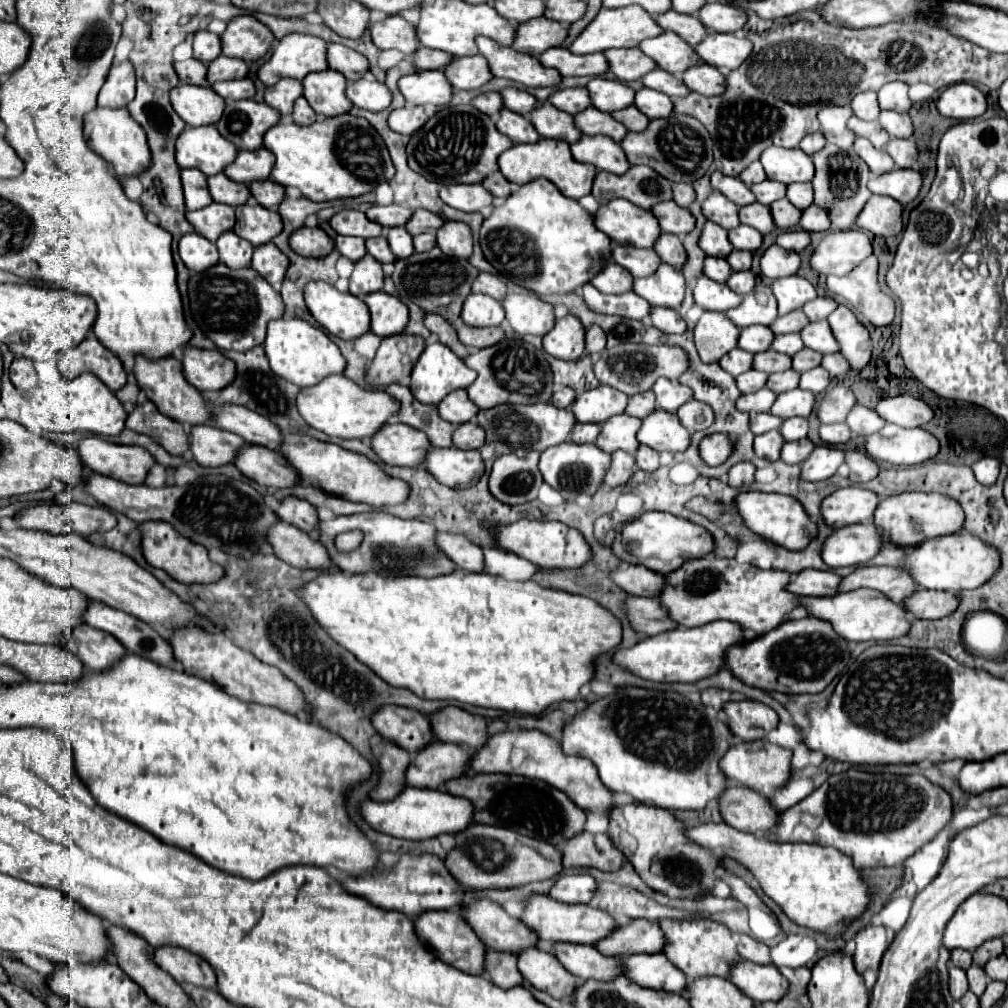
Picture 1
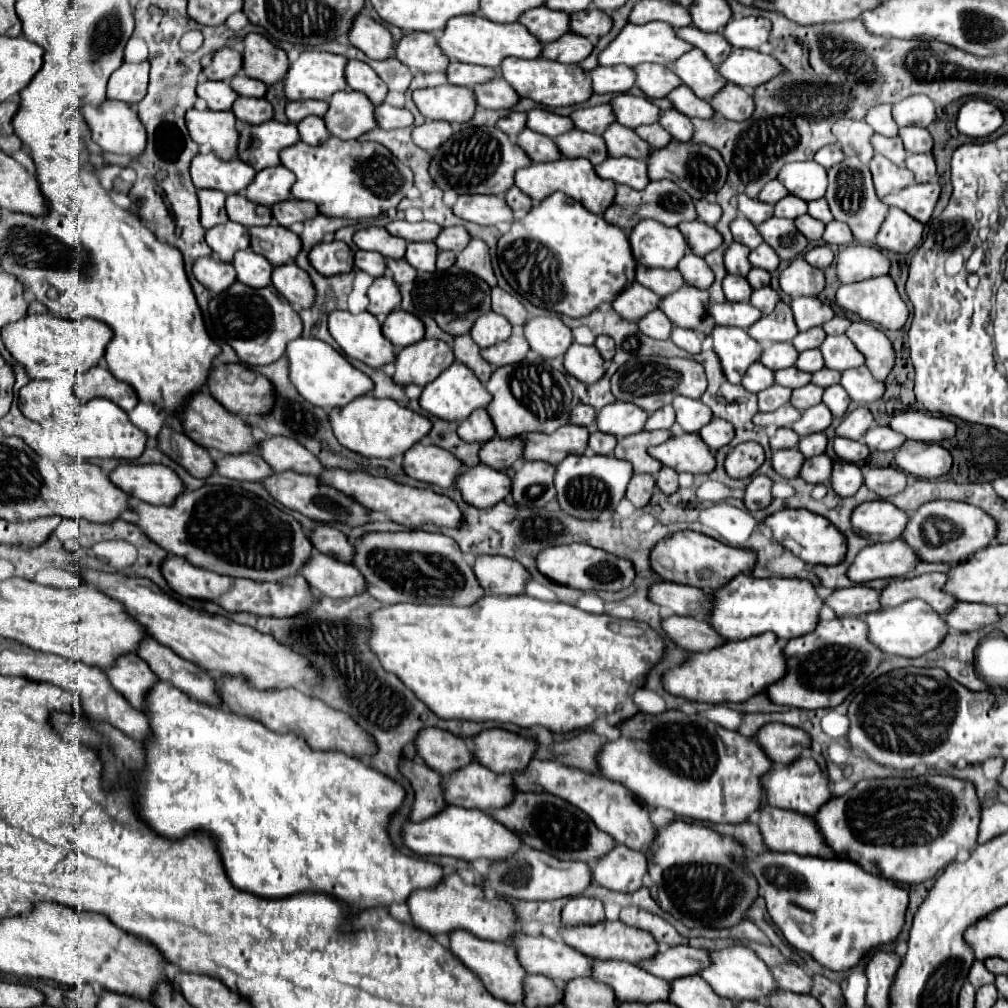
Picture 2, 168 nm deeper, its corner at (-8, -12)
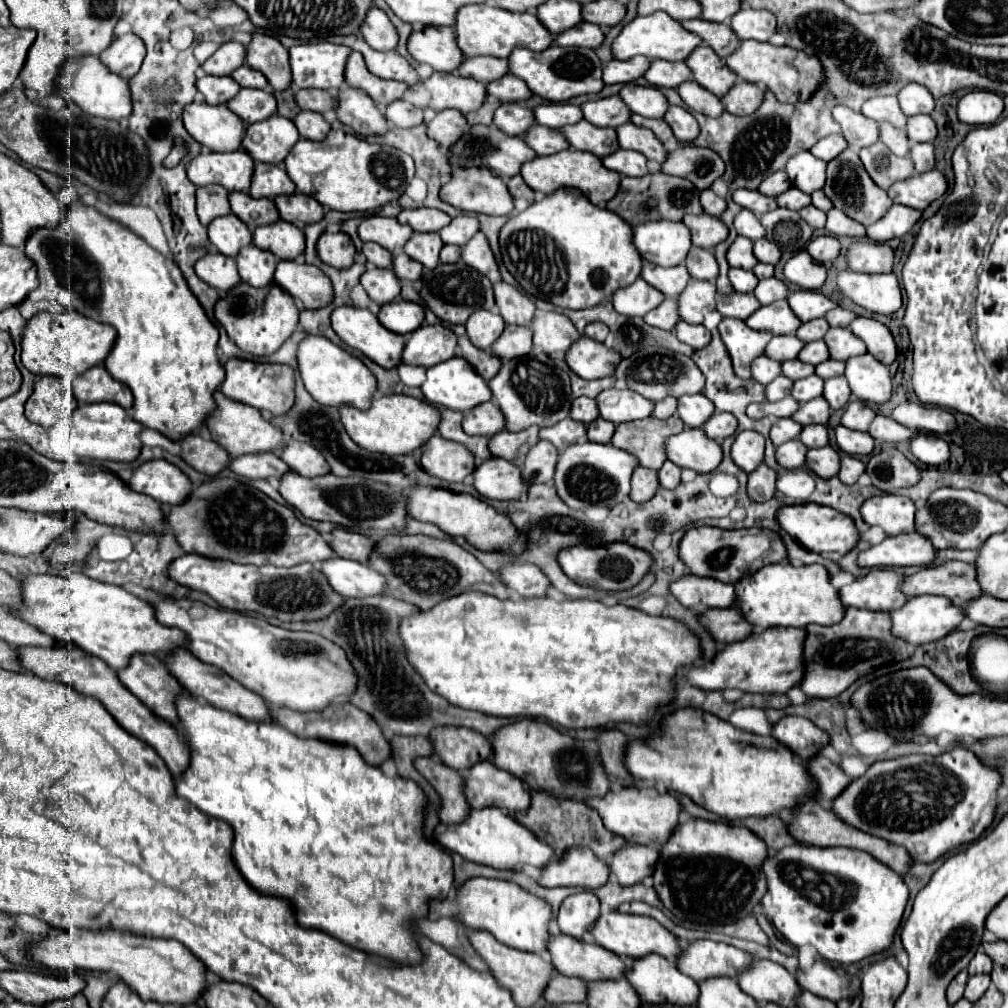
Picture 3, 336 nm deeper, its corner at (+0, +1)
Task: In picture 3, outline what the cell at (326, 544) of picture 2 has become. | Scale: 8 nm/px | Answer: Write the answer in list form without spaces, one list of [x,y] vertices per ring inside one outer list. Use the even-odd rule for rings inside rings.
[[[337,527],[333,531],[331,547],[343,559],[351,559],[351,561],[357,561],[357,563],[367,563],[371,551],[373,551],[373,543],[375,541],[367,535]]]

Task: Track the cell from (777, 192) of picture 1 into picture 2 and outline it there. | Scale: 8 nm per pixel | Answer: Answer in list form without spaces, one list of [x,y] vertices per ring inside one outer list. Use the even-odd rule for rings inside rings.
[[[787,194],[785,198],[781,198],[775,204],[775,216],[777,218],[797,218],[805,212],[807,212],[807,202],[797,198],[797,196],[791,196],[791,194]]]

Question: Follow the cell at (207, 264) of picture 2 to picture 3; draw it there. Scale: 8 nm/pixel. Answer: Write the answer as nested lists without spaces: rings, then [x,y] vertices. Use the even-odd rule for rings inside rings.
[[[217,251],[205,255],[205,257],[201,257],[201,261],[197,261],[195,273],[205,283],[209,283],[211,287],[215,287],[219,291],[229,291],[229,289],[233,289],[233,285],[237,287],[237,283],[241,283],[235,259],[225,257]]]

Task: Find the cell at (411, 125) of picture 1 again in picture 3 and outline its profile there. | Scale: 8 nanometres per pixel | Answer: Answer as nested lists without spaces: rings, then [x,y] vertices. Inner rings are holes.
[[[445,109],[445,111],[437,113],[435,119],[427,123],[429,137],[433,137],[445,149],[453,147],[469,129],[471,129],[471,125],[467,123],[465,115],[461,111],[453,111],[453,109]]]

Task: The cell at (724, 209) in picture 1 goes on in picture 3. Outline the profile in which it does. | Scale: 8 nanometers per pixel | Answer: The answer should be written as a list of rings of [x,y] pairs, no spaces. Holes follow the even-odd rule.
[[[743,209],[737,217],[735,217],[735,229],[739,235],[751,239],[751,241],[757,241],[757,239],[763,239],[765,237],[765,229],[759,221],[759,217],[749,211],[749,209]]]

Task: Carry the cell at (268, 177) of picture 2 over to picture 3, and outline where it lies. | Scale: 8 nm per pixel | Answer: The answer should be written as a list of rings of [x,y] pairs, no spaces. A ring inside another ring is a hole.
[[[255,165],[253,183],[249,189],[251,197],[279,197],[279,195],[293,195],[295,185],[287,177],[285,169],[279,165]]]

